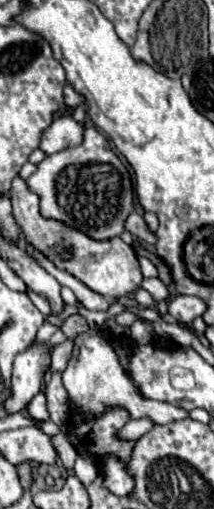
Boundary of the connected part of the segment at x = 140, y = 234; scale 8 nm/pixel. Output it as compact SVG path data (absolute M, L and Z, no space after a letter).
M132 213L132 215L126 219L126 229L128 229L134 237L138 237L140 241L146 241L146 243L152 243L152 245L156 243L156 233L148 229L144 217L138 215L138 213Z

